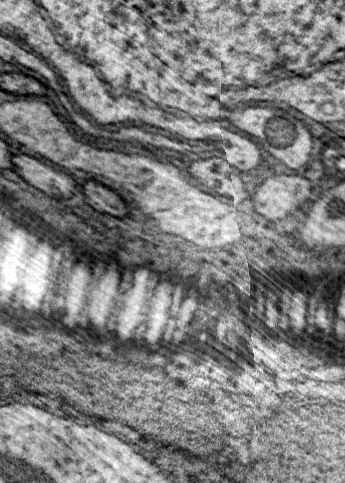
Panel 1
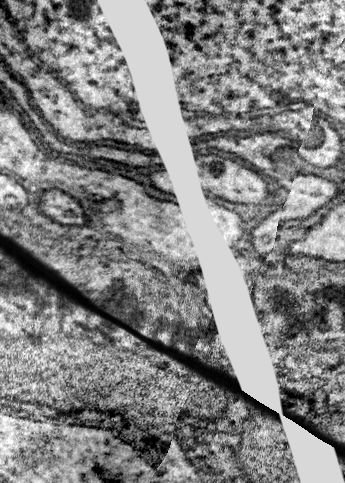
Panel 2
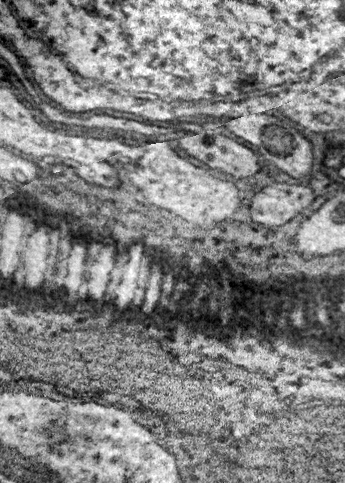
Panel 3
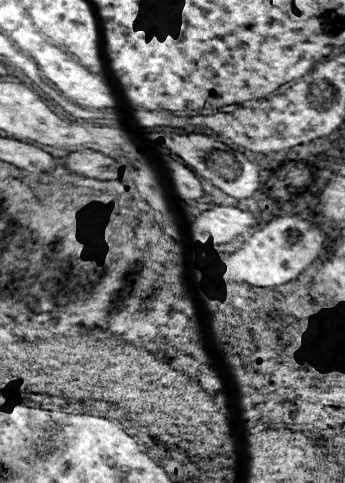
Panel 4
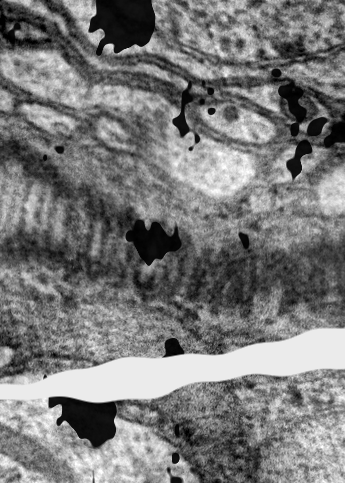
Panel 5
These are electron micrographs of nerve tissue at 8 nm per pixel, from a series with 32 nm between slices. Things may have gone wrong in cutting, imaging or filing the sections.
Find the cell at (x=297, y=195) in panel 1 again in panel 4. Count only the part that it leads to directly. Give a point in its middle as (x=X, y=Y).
(x=217, y=227)

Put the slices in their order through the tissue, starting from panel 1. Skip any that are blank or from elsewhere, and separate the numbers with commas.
1, 3, 5, 2, 4

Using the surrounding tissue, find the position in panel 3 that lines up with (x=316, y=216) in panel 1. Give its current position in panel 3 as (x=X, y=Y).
(x=322, y=222)

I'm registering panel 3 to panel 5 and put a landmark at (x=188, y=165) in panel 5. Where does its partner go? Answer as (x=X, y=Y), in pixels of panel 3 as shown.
(x=166, y=190)

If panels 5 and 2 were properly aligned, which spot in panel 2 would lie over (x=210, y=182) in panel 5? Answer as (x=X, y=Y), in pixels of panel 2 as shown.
(x=170, y=244)

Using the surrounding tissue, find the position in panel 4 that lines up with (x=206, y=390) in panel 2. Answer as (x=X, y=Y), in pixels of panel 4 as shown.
(x=197, y=426)

